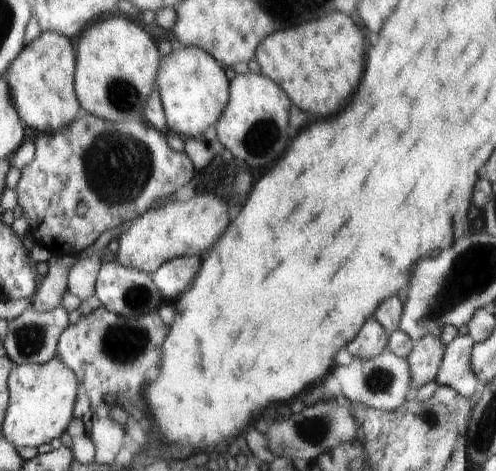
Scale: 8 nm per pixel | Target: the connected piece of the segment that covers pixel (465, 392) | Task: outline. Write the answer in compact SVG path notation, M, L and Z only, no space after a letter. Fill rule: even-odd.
M469 334L456 336L446 345L440 370L436 374L435 381L440 386L450 387L464 398L474 398L480 389L470 364L474 343Z

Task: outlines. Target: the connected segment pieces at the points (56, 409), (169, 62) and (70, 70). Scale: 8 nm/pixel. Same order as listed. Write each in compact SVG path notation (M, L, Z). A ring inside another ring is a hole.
M58 358L44 364L13 364L9 374L9 408L2 432L18 448L38 448L69 430L72 406L77 402L78 376Z
M178 42L158 64L156 90L168 128L184 138L202 138L209 126L216 126L230 100L230 81L226 78L224 66L205 50Z
M42 31L32 44L23 47L5 71L18 116L34 134L58 130L78 117L81 103L74 85L76 64L76 50L72 50L68 38L58 32Z

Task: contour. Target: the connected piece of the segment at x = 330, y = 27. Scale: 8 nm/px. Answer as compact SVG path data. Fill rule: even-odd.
M332 12L324 18L266 35L255 56L263 74L276 82L300 110L328 118L358 90L364 68L364 38L350 16Z

